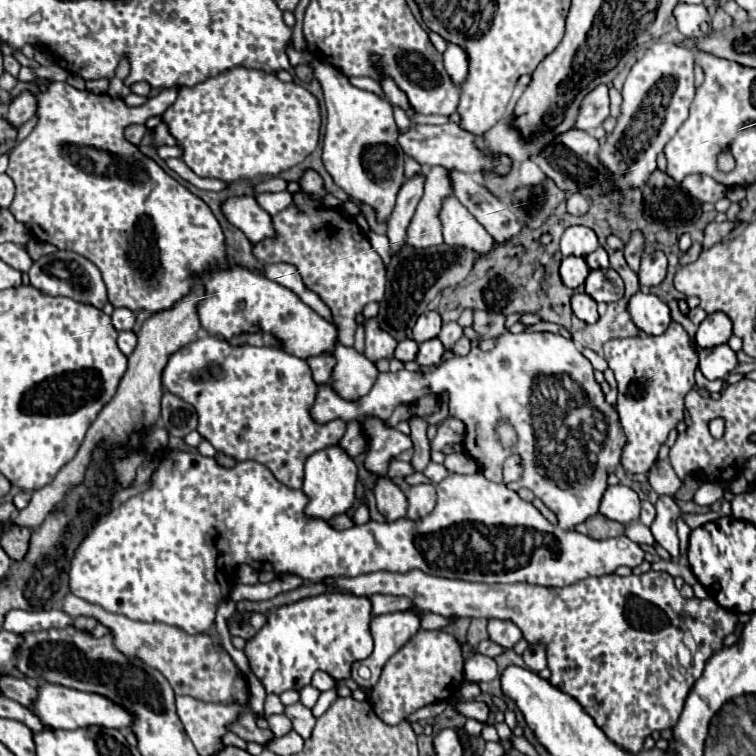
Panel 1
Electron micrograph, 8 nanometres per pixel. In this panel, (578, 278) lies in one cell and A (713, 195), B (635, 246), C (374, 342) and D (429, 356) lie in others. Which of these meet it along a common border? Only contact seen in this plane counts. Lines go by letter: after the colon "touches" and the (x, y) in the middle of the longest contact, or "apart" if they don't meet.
A: apart
B: apart
C: apart
D: apart

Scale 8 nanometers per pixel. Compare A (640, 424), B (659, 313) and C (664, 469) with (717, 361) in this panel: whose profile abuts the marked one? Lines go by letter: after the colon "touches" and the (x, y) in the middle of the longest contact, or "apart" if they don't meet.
A: touches (698, 357)
B: apart
C: apart

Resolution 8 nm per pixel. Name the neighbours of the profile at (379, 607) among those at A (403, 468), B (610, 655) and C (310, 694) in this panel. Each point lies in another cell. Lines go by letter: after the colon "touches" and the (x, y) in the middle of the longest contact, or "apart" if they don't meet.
A: apart
B: touches (394, 594)
C: apart

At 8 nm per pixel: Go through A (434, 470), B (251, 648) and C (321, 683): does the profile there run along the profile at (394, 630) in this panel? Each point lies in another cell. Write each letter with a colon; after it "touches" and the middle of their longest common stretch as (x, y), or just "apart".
A: apart
B: touches (371, 651)
C: apart

